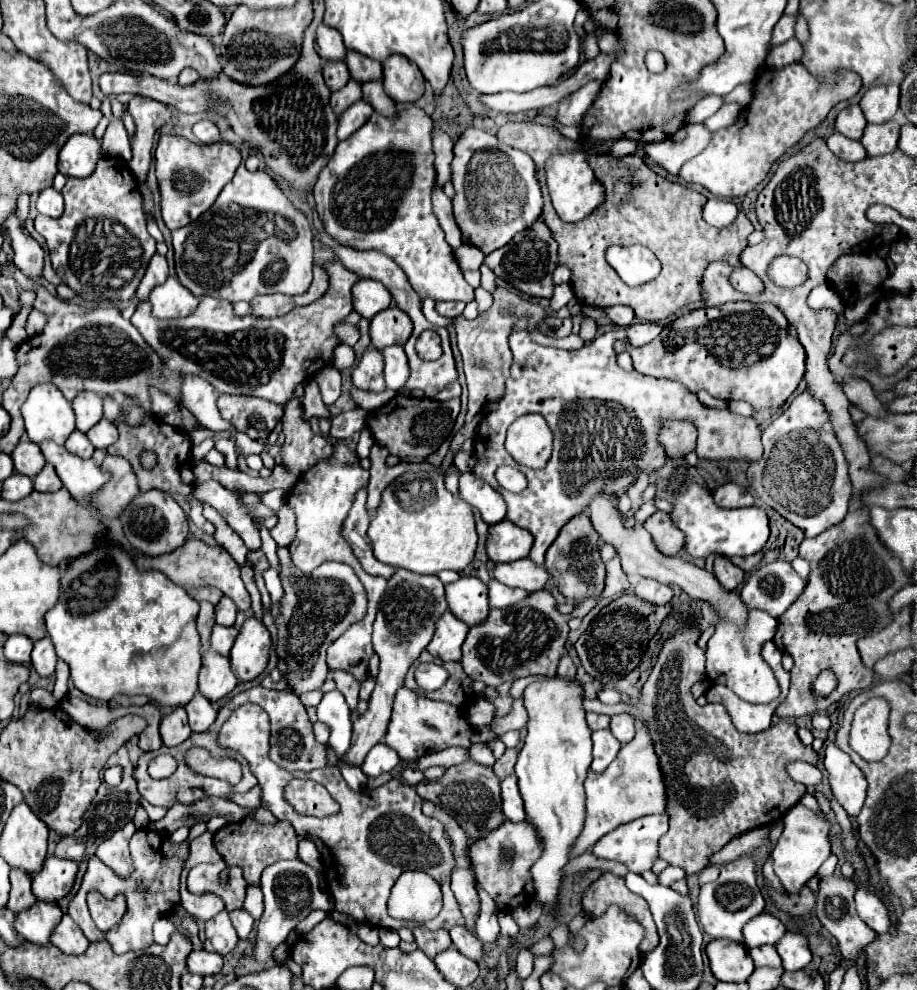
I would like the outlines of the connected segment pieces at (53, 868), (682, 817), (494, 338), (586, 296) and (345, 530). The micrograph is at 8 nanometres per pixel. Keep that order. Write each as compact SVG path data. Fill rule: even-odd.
M46 856L44 868L32 878L32 892L36 900L58 902L68 896L74 886L78 864L58 856Z
M682 626L674 638L664 642L658 654L658 662L654 664L646 684L642 686L642 692L636 704L618 702L614 706L608 706L608 704L602 704L600 700L584 698L586 712L606 714L606 716L624 712L624 714L630 714L638 726L648 728L650 738L654 742L654 752L660 760L664 784L666 784L666 814L670 818L670 830L660 838L658 854L670 866L684 868L686 876L698 874L708 864L708 856L712 852L718 852L732 838L748 830L782 820L786 812L794 804L798 804L798 800L806 792L804 784L798 784L786 776L784 764L788 760L806 760L810 764L816 764L818 760L818 754L810 746L804 746L800 742L798 726L792 722L782 720L764 732L744 734L744 732L736 732L736 726L732 726L732 718L728 716L728 710L722 704L706 704L706 706L696 704L696 700L690 694L690 686L694 682L700 682L706 676L704 652L696 646L698 636L700 632L694 626Z
M496 286L494 288L494 304L482 312L476 320L466 320L464 316L456 316L454 318L454 330L456 330L456 338L458 338L458 350L462 354L464 360L464 374L466 374L466 382L468 382L468 412L466 412L466 422L470 422L476 414L480 414L486 404L490 402L498 402L504 396L504 384L508 380L508 372L512 366L512 352L508 348L508 336L510 330L514 326L514 322L522 316L528 314L530 316L530 336L534 338L534 342L544 344L544 346L554 346L554 348L564 348L564 350L576 350L584 346L584 340L578 334L570 334L566 338L554 338L554 336L544 336L538 330L538 324L548 316L540 304L530 302L528 298L522 298L520 294L510 292L504 286Z
M508 122L498 132L496 138L502 144L508 144L516 150L526 152L536 162L538 182L544 194L544 210L542 218L552 230L554 240L558 242L560 264L566 264L572 270L572 290L582 304L608 308L616 304L630 306L636 312L636 318L646 322L662 322L692 302L700 302L702 298L702 272L714 260L734 260L732 254L742 254L748 246L748 234L754 230L752 222L744 212L738 212L736 220L726 228L712 228L702 218L702 208L706 204L706 196L686 188L676 182L668 182L650 170L644 160L636 154L630 156L610 156L610 154L586 154L590 168L598 176L598 182L604 186L604 204L596 208L590 216L580 222L566 224L556 214L546 178L544 164L548 156L564 154L580 148L578 142L562 136L556 128L540 126L540 124L516 124ZM618 244L644 244L648 246L662 264L662 272L640 286L628 286L616 274L616 270L606 262L606 248Z
M360 490L354 498L352 510L348 512L344 524L342 524L342 536L344 540L350 544L354 556L360 560L362 568L368 574L376 574L382 578L390 578L394 574L394 568L388 564L382 564L374 558L372 554L372 546L368 544L366 538L366 528L368 528L368 514L366 514L366 490Z

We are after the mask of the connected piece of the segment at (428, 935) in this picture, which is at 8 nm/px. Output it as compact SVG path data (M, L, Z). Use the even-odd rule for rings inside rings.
M418 926L412 930L414 940L422 952L426 952L428 958L434 958L438 952L444 952L452 946L452 940L446 930L428 930L424 926Z

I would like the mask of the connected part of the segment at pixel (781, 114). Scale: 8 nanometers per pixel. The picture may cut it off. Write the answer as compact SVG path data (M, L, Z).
M792 62L780 70L764 66L752 86L752 102L740 112L734 124L712 132L708 148L682 166L682 180L700 184L722 198L744 196L766 178L772 164L790 146L794 146L810 128L818 126L828 116L832 106L836 106L840 100L852 98L860 90L862 82L858 74L846 72L846 78L842 78L840 84L826 88L818 84L818 80L804 68L804 64Z

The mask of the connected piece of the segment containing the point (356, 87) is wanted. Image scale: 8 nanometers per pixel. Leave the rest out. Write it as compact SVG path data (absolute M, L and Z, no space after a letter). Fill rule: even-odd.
M348 80L348 84L336 92L332 92L330 96L330 104L334 108L336 114L342 114L350 104L358 102L362 98L362 88L360 88L360 82L358 80Z

